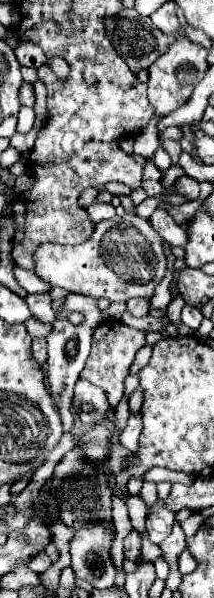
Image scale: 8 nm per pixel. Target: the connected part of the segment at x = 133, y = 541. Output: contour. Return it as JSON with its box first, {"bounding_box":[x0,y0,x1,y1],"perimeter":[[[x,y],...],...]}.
{"bounding_box":[124,529,140,561],"perimeter":[[[132,529],[130,535],[124,539],[124,557],[128,561],[136,561],[140,557],[140,535]]]}

